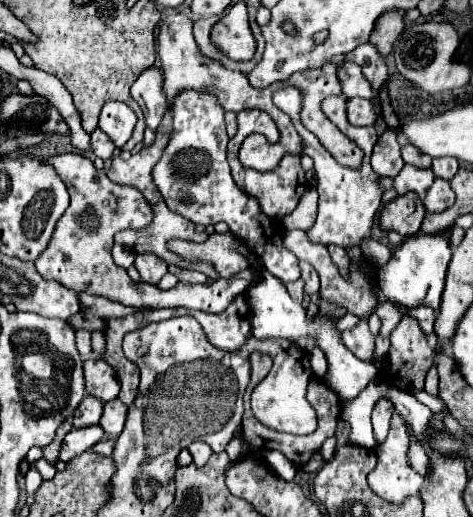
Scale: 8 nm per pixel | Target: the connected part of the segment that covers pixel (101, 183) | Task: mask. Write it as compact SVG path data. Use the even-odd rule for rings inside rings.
M73 152L73 154L59 154L47 158L47 162L55 168L57 176L61 176L63 184L67 186L71 204L67 212L63 214L63 220L59 220L51 244L35 260L37 272L45 280L57 280L63 286L105 296L109 300L121 302L125 306L145 306L145 308L175 308L183 306L187 310L203 310L203 312L223 312L235 296L243 294L257 278L255 270L247 268L227 280L217 280L213 284L183 284L179 282L171 290L159 290L157 286L145 284L145 282L133 282L127 274L127 270L119 268L111 258L113 248L113 236L119 230L139 230L147 228L153 220L153 208L143 198L143 194L137 188L131 186L119 186L107 178L103 170L97 170L91 162L91 158Z

